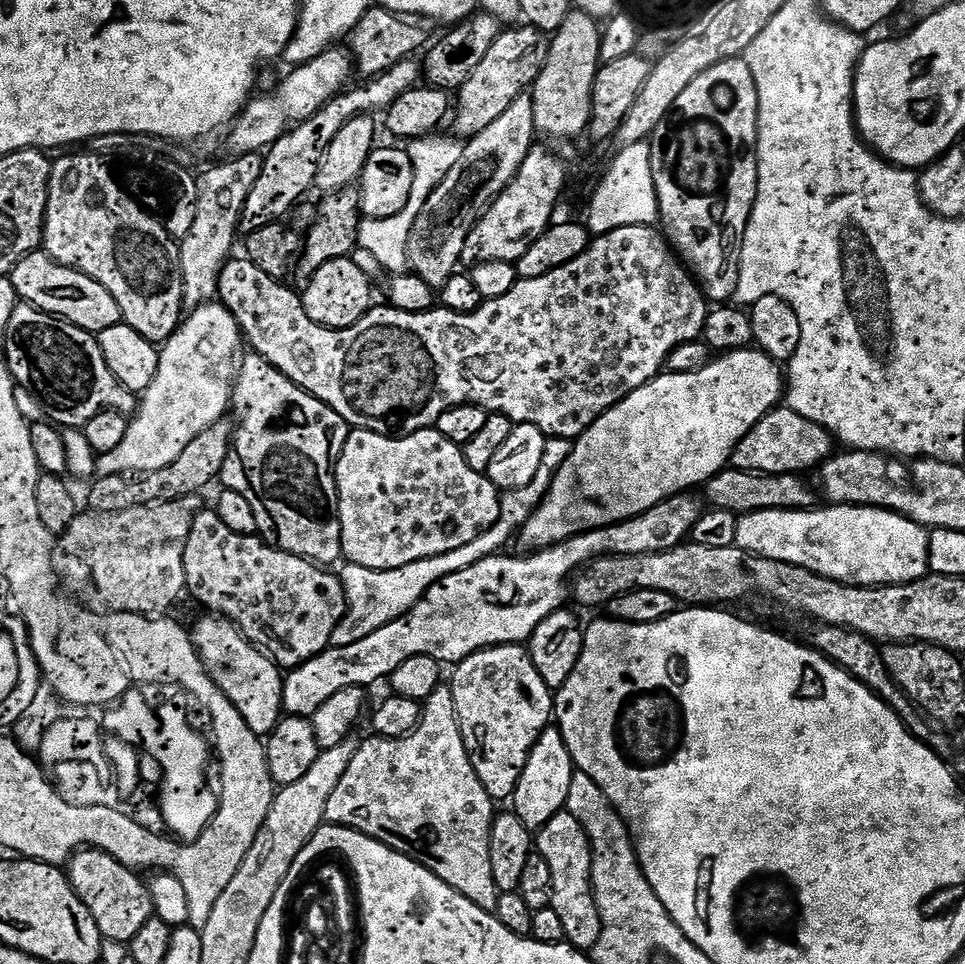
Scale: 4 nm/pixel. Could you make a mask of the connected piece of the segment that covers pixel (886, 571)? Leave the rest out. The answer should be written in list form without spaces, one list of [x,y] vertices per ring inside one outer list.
[[[837,504],[835,506],[829,507],[827,510],[829,512],[820,512],[821,510],[789,510],[787,508],[775,508],[774,510],[758,510],[757,512],[745,512],[738,519],[738,534],[736,535],[735,547],[746,550],[747,552],[758,554],[762,558],[770,558],[774,562],[790,562],[794,566],[802,566],[803,568],[805,568],[806,570],[810,570],[814,574],[825,576],[826,578],[830,578],[831,580],[833,580],[834,582],[838,582],[839,584],[857,584],[859,588],[878,588],[885,584],[909,584],[910,582],[914,582],[915,580],[921,580],[923,576],[929,575],[930,569],[928,566],[928,560],[930,532],[929,529],[925,528],[923,524],[916,524],[915,521],[910,519],[909,516],[904,516],[901,514],[901,512],[893,512],[887,508],[861,508],[859,506],[853,506],[850,504]]]

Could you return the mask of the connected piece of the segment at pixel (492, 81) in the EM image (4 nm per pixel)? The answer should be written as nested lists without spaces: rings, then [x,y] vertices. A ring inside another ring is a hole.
[[[512,26],[501,31],[499,38],[490,46],[486,58],[474,69],[474,74],[454,96],[454,120],[456,116],[455,135],[467,142],[473,136],[482,134],[486,126],[499,118],[514,103],[514,98],[525,95],[535,84],[542,66],[546,62],[549,37],[531,26]]]

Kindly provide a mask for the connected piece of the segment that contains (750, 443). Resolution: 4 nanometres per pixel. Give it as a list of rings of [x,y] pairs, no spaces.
[[[777,406],[738,442],[730,461],[731,467],[747,472],[765,472],[766,474],[808,474],[808,471],[819,469],[820,465],[833,455],[834,437],[818,422],[802,418],[792,408]]]

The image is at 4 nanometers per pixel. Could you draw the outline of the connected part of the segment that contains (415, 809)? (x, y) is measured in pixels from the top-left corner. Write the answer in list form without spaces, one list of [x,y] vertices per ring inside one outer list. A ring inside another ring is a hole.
[[[441,682],[434,694],[423,701],[420,721],[410,735],[397,740],[373,735],[371,739],[357,747],[354,758],[350,758],[350,766],[346,766],[338,786],[334,786],[330,802],[326,802],[325,821],[353,828],[355,832],[366,834],[387,848],[393,848],[395,852],[406,854],[442,878],[446,886],[470,898],[474,906],[495,913],[501,891],[494,882],[494,870],[490,870],[490,830],[494,801],[482,786],[468,757],[451,687]]]

